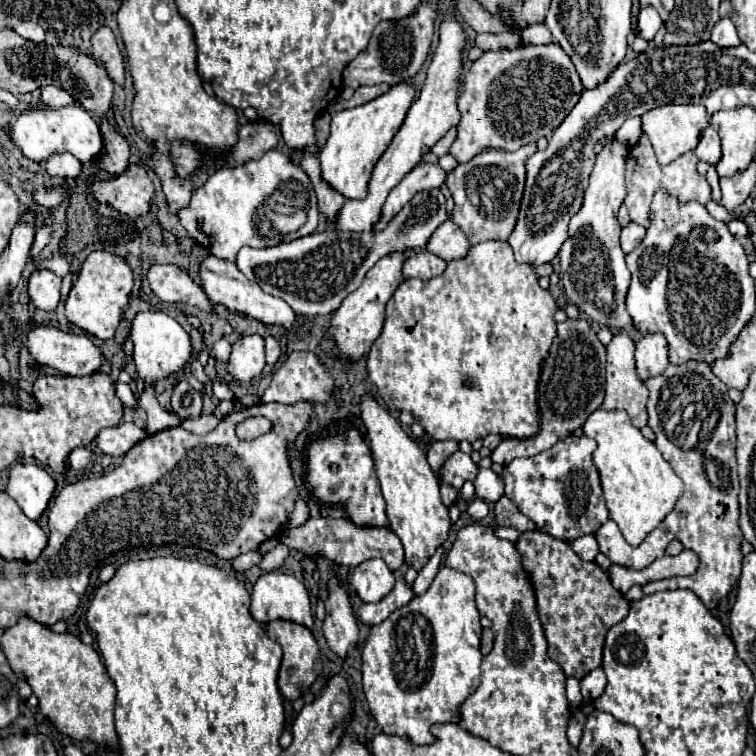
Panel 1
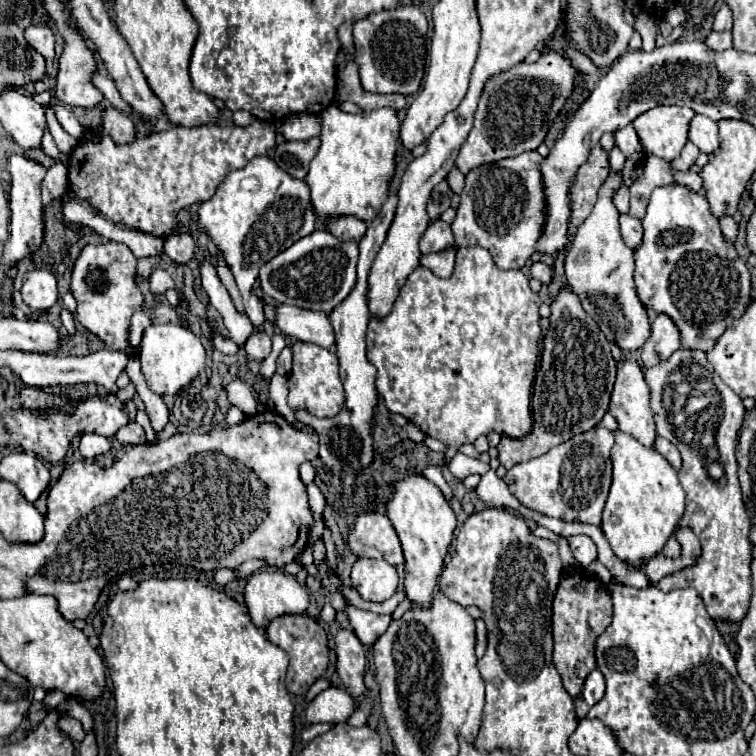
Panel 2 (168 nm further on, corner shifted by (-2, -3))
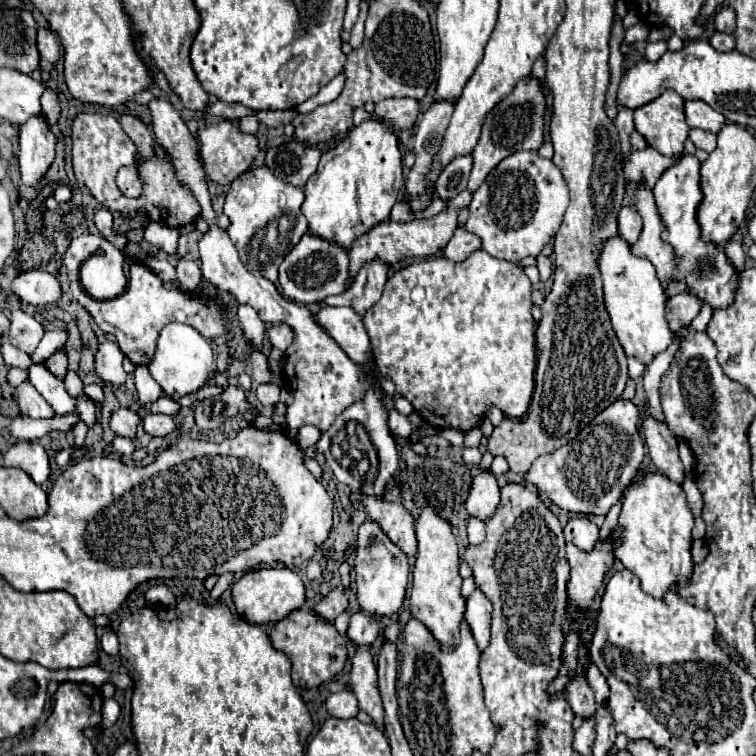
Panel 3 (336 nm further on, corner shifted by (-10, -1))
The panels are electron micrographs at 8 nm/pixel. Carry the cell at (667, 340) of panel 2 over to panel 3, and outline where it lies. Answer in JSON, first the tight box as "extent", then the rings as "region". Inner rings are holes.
{"extent":[666,290,700,334],"region":[[[684,290],[678,296],[672,296],[666,304],[666,318],[668,318],[668,326],[674,334],[680,334],[680,330],[684,326],[690,326],[690,322],[698,316],[700,312],[700,300],[696,300],[694,296],[688,294],[688,290]]]}

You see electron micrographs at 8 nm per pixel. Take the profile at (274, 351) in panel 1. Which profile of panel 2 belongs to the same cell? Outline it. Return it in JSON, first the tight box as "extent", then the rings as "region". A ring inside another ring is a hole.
{"extent":[276,346,292,376],"region":[[[286,346],[286,348],[280,352],[280,356],[278,356],[276,372],[286,376],[286,374],[290,374],[290,368],[292,368],[292,350],[290,350],[290,346]]]}

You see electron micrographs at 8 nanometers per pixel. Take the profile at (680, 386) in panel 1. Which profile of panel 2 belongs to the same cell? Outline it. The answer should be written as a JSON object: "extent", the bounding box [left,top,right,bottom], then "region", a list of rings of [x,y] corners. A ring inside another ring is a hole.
{"extent":[644,348,752,624],"region":[[[678,348],[668,360],[660,362],[654,368],[648,368],[644,372],[646,384],[650,388],[650,408],[654,412],[656,430],[662,438],[668,438],[682,454],[682,470],[678,472],[680,484],[686,492],[686,510],[680,520],[680,526],[688,526],[696,532],[702,544],[702,554],[698,562],[692,568],[682,568],[678,574],[668,574],[658,582],[658,588],[664,592],[678,590],[678,588],[694,588],[698,590],[700,598],[704,600],[704,606],[714,620],[724,620],[728,624],[742,622],[742,618],[748,612],[752,586],[750,586],[750,562],[752,562],[752,544],[748,540],[750,532],[750,518],[746,512],[746,506],[742,502],[740,484],[738,484],[738,464],[736,464],[736,442],[738,442],[738,430],[742,426],[744,418],[744,404],[742,398],[732,392],[718,374],[714,374],[712,364],[706,360],[706,354],[702,350],[684,350]],[[706,430],[712,430],[714,440],[702,442],[702,436]]]}

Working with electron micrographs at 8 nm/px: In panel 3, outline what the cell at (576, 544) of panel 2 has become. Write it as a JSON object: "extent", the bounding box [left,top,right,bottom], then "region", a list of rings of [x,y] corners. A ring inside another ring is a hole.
{"extent":[564,516,598,552],"region":[[[586,516],[570,518],[570,522],[564,528],[564,538],[568,542],[576,544],[580,550],[588,552],[598,542],[598,526],[594,522],[590,522]]]}

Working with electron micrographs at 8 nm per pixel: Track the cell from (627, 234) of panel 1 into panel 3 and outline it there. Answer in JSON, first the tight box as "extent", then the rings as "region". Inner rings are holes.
{"extent":[618,208,642,244],"region":[[[622,208],[618,214],[620,236],[632,244],[640,236],[640,230],[642,230],[642,218],[640,218],[638,210],[636,208]]]}

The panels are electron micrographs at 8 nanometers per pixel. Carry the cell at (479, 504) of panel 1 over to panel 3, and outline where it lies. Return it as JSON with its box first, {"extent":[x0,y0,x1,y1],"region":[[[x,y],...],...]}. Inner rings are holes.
{"extent":[468,516,484,544],"region":[[[470,516],[468,520],[468,540],[470,544],[480,544],[484,538],[484,522],[478,516]]]}

